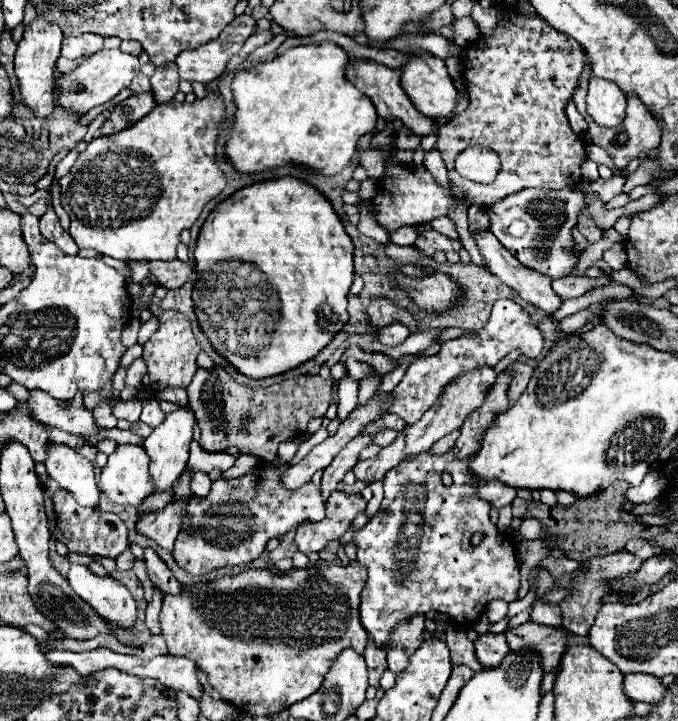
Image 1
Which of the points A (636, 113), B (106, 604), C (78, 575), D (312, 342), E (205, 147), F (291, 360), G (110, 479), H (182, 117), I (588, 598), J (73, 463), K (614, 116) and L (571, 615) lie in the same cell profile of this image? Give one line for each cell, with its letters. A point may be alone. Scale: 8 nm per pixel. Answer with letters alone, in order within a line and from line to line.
A
B C
D F
E H
G
I L
J
K

